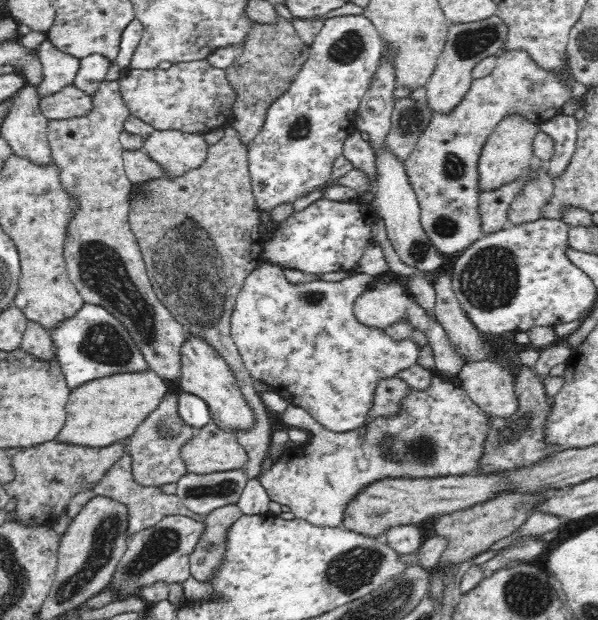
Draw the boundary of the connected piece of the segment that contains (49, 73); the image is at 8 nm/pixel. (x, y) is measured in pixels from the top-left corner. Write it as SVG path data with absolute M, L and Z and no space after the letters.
M48 40L38 47L36 57L42 65L42 80L35 87L40 96L50 96L71 84L80 60L56 50Z

